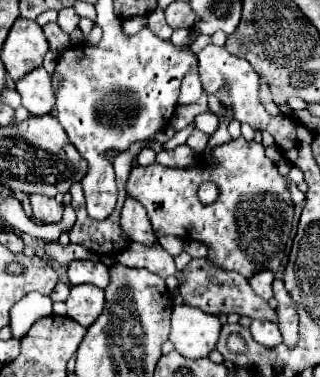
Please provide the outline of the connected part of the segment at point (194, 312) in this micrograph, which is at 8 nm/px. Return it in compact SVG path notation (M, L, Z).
M179 305L173 307L171 315L171 335L175 351L187 359L207 357L219 339L221 321L215 315L201 311L199 307Z

